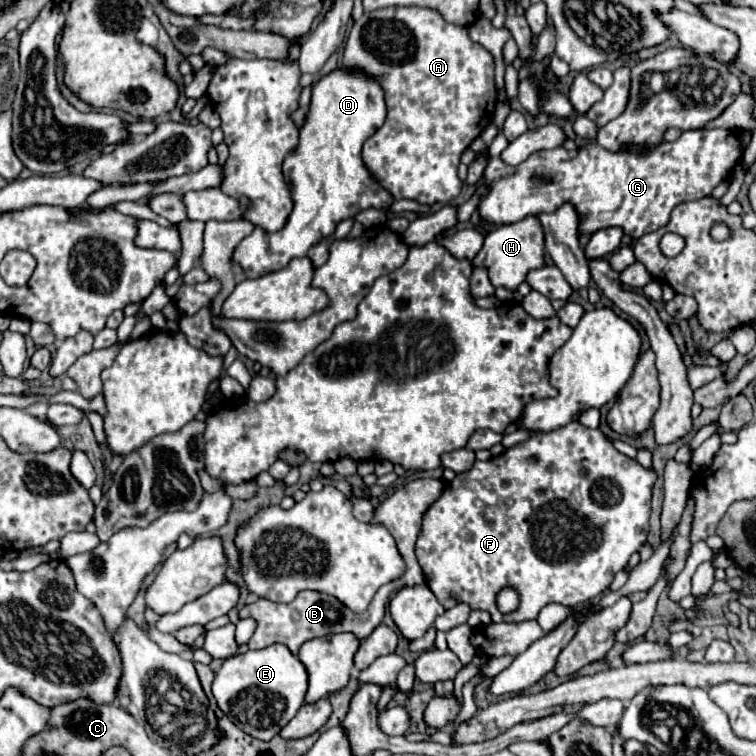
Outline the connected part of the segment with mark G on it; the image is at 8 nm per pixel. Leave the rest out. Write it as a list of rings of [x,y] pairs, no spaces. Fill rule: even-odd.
[[[724,128],[688,130],[674,142],[662,142],[644,154],[632,154],[628,148],[612,152],[596,142],[576,150],[558,146],[534,152],[518,166],[508,166],[500,160],[504,146],[504,134],[498,134],[488,148],[490,160],[482,176],[488,194],[484,194],[478,204],[478,214],[484,222],[514,224],[528,214],[554,212],[568,202],[580,218],[578,236],[618,226],[634,240],[666,226],[674,206],[708,196],[730,176],[744,154],[740,134]]]

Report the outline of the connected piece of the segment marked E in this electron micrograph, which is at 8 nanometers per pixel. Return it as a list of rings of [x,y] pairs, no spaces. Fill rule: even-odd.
[[[272,644],[268,648],[262,650],[248,650],[246,654],[236,654],[228,660],[224,660],[222,668],[216,672],[214,684],[212,684],[212,692],[214,698],[220,706],[220,710],[246,734],[268,742],[270,738],[274,738],[276,734],[280,734],[280,730],[296,716],[298,708],[304,704],[304,692],[308,688],[308,674],[304,672],[304,666],[300,664],[300,660],[296,656],[292,656],[292,652],[288,652],[288,648],[284,648],[284,644]]]

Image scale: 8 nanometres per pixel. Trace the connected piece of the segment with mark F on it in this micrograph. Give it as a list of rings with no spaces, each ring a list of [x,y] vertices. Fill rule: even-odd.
[[[570,422],[570,424],[566,424],[558,430],[552,430],[548,434],[534,434],[534,436],[530,436],[530,440],[508,448],[506,452],[502,452],[500,456],[496,456],[492,460],[486,460],[486,462],[476,460],[470,470],[456,474],[456,478],[446,484],[442,496],[422,516],[422,530],[420,530],[420,536],[418,536],[418,542],[416,542],[416,558],[418,558],[418,562],[424,570],[426,584],[430,586],[430,590],[434,592],[434,596],[438,598],[438,602],[444,608],[452,608],[458,602],[466,602],[466,604],[470,604],[472,610],[490,612],[494,622],[536,620],[540,610],[546,604],[552,604],[552,602],[564,604],[564,606],[586,604],[588,600],[594,600],[598,594],[604,594],[608,590],[614,574],[618,570],[622,570],[626,566],[626,562],[630,560],[630,556],[634,552],[638,552],[640,546],[646,542],[648,518],[650,518],[650,496],[652,496],[654,482],[656,482],[654,470],[646,470],[638,464],[638,460],[632,460],[632,458],[620,454],[612,446],[612,442],[598,428],[592,430],[592,428],[582,426],[580,422]],[[476,498],[480,502],[484,502],[484,506],[476,506]],[[506,500],[512,500],[512,506],[506,506]],[[504,586],[512,586],[520,596],[518,608],[510,614],[502,614],[496,608],[496,594]]]

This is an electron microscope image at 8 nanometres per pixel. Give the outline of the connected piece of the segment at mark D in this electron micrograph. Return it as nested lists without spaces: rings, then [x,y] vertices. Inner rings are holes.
[[[344,68],[330,72],[326,78],[322,78],[314,86],[308,118],[306,118],[304,126],[300,128],[300,144],[298,144],[296,152],[286,156],[284,166],[282,166],[288,188],[292,192],[294,208],[292,208],[290,218],[286,220],[284,228],[280,228],[278,232],[272,234],[272,232],[262,230],[260,226],[256,226],[254,232],[238,244],[238,248],[234,250],[234,262],[238,262],[242,266],[246,278],[260,278],[262,274],[284,268],[292,258],[306,256],[306,252],[312,246],[316,246],[318,242],[322,242],[334,234],[338,222],[342,222],[346,218],[354,218],[360,210],[388,208],[386,204],[392,204],[394,198],[384,188],[380,188],[380,184],[366,170],[362,156],[360,156],[364,140],[378,130],[378,100],[384,100],[384,94],[380,92],[380,86],[374,80],[360,76],[360,72],[344,72]]]

